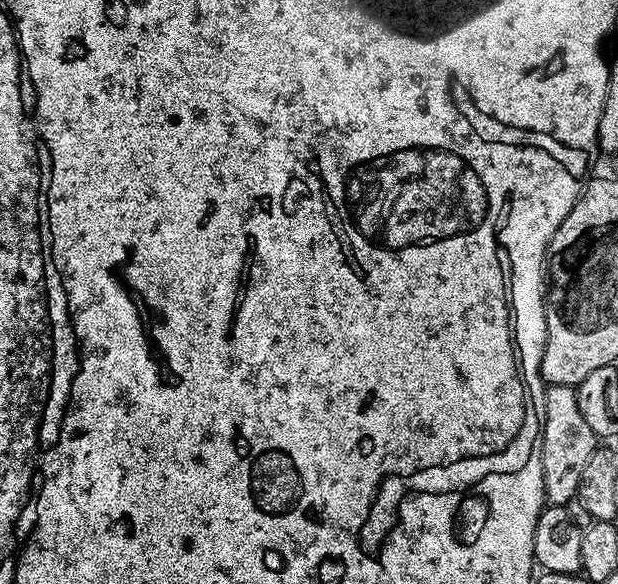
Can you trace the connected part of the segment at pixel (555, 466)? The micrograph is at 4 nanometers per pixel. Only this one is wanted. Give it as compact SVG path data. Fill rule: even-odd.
M551 384L544 389L544 392L543 423L539 441L543 462L543 490L546 501L550 505L564 506L567 501L577 496L583 470L587 470L587 462L597 451L599 438L583 419L583 413L579 410L576 387L567 384Z

